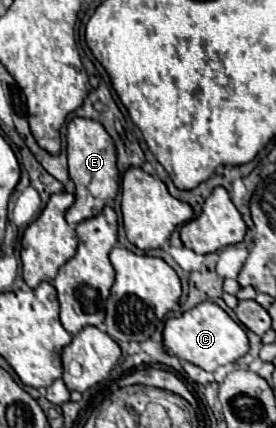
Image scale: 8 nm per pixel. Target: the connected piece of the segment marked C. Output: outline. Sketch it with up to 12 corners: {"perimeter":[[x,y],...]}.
{"perimeter":[[218,304],[166,320],[164,350],[206,372],[248,338]]}

